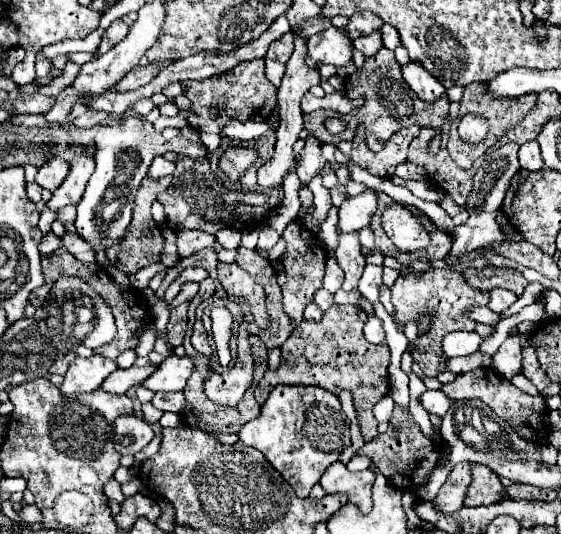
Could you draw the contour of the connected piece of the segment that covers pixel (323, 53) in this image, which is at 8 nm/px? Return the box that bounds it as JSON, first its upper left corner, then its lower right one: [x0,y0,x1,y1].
[306,28,352,66]

